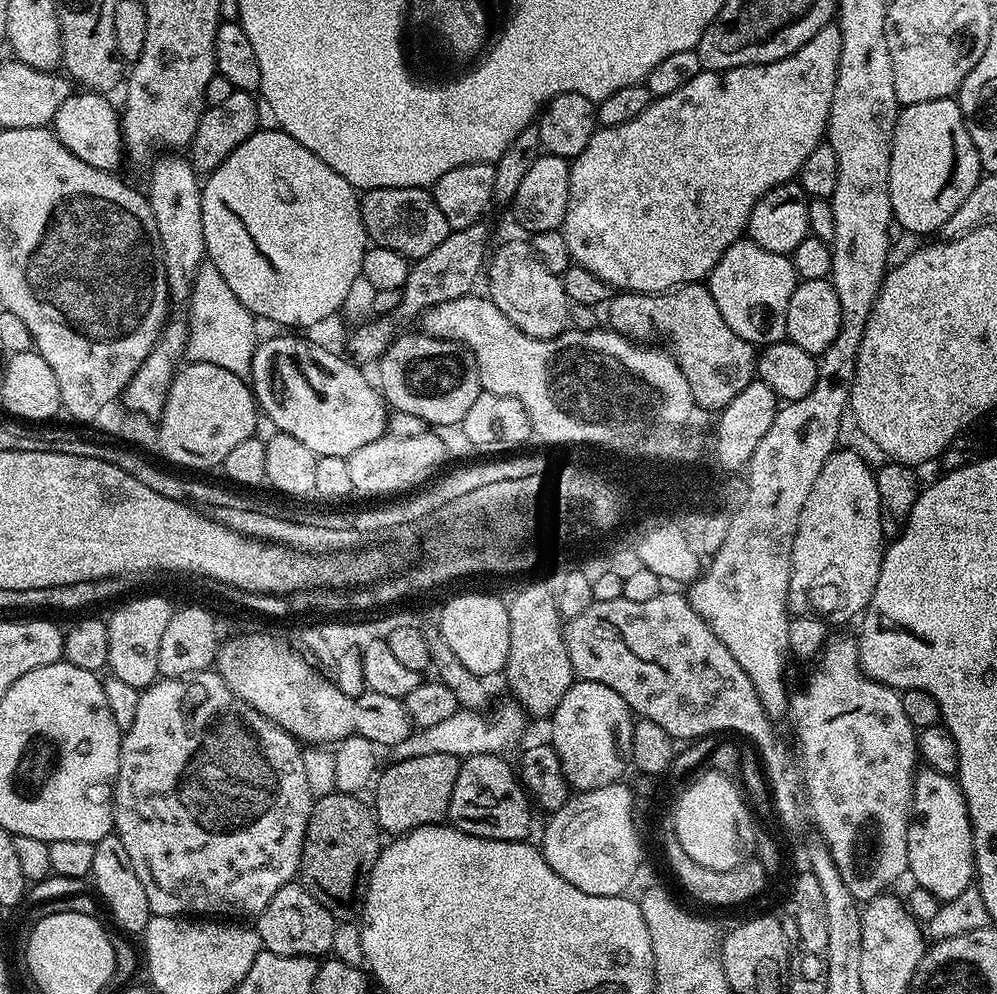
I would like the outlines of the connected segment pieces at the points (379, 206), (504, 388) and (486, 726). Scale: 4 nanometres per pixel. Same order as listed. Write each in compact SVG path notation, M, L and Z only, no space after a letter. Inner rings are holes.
M370 188L360 196L360 213L362 222L368 231L369 241L377 248L394 250L398 254L407 256L409 261L421 260L434 246L447 238L450 231L446 222L446 214L438 210L438 202L434 202L431 191L427 188Z
M469 294L462 298L454 298L454 302L442 302L442 306L434 306L430 310L426 310L418 317L419 331L425 336L433 336L439 340L453 340L467 346L476 359L481 389L490 394L502 394L506 398L518 398L518 402L522 402L522 406L526 406L526 414L530 418L532 435L537 441L539 439L545 440L548 444L606 444L606 446L616 446L616 436L628 436L628 432L645 432L651 428L671 429L673 426L684 426L682 424L691 418L694 401L690 390L690 382L686 380L686 374L680 369L676 357L672 355L671 351L664 349L663 352L660 348L648 348L652 346L644 342L629 340L627 336L622 335L620 332L611 331L604 326L594 329L569 327L556 337L531 337L529 334L523 333L513 322L510 322L506 314L502 310L498 310L498 306L487 295L476 295Z
M508 698L505 704L498 704L487 714L483 711L457 710L454 714L450 714L450 718L445 718L444 721L438 722L435 726L413 731L402 742L398 742L391 748L391 759L393 761L405 760L422 754L450 754L463 758L486 754L487 752L507 753L507 748L514 747L523 738L524 727L530 723L530 720L524 707L517 704L515 699ZM488 714L489 716L484 716Z

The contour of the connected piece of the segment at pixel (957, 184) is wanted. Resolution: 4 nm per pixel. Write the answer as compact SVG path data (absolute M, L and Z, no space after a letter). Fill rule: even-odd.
M955 99L901 107L892 135L888 189L895 223L901 224L905 233L939 233L950 214L970 198L970 190L974 190L981 175L978 150Z

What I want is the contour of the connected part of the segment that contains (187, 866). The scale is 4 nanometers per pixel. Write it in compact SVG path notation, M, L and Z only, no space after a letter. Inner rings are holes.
M215 670L193 672L191 676L183 678L160 678L140 692L134 724L123 733L120 742L120 768L114 781L114 832L122 838L122 846L126 846L130 862L134 862L134 874L138 874L138 882L142 882L146 890L146 902L150 902L153 916L191 914L196 918L259 917L260 912L266 910L270 898L274 898L282 886L297 879L313 801L310 782L306 782L304 752L296 737L242 702L242 698L236 696L236 691Z

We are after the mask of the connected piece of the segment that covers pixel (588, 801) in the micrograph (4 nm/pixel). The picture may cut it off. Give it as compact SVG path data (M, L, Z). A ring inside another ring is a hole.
M624 782L607 784L598 790L586 790L585 792L576 792L569 795L568 801L557 812L551 813L547 817L548 825L544 828L544 844L542 843L542 851L546 862L550 866L550 870L554 870L554 874L558 874L562 878L566 878L566 882L570 882L570 886L578 886L578 890L582 890L586 894L598 894L599 896L623 896L629 891L628 887L632 884L632 879L636 876L636 871L640 868L640 836L636 833L636 824L632 821L634 817L634 809L632 807L632 789Z

